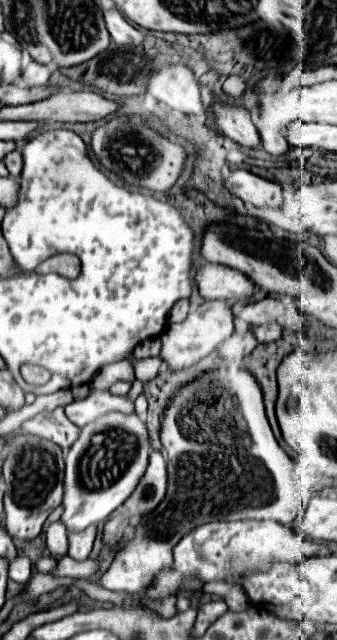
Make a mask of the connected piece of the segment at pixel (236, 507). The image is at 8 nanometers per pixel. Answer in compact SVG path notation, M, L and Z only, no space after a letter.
M217 368L217 370L207 370L207 372L203 372L201 376L197 376L195 380L183 384L183 386L177 390L177 394L169 400L169 404L165 406L165 410L163 410L163 414L161 414L161 444L163 444L163 448L167 450L167 458L169 458L169 462L167 462L167 494L165 494L163 502L157 506L157 510L145 514L145 516L137 522L133 538L131 538L129 542L125 542L123 548L117 550L115 560L111 562L109 570L101 576L101 582L99 582L99 584L101 584L103 588L107 588L107 590L115 590L115 592L141 592L141 590L145 590L145 586L153 580L153 576L155 576L163 566L169 566L169 564L171 564L171 558L173 558L171 550L173 550L173 546L175 546L185 534L189 534L191 530L195 530L197 526L201 526L201 524L205 524L205 522L213 522L213 520L231 522L231 520L253 518L253 520L277 520L277 522L281 522L281 524L285 524L285 526L293 526L295 518L299 516L301 508L303 508L305 502L307 502L305 496L303 496L303 492L301 492L301 488L297 488L299 476L297 476L297 472L295 472L295 468L293 468L291 456L279 446L279 442L275 440L275 436L273 436L273 432L271 432L271 428L269 428L269 422L267 422L267 416L265 416L265 406L263 406L263 392L261 392L261 386L259 386L259 382L257 382L245 368Z

